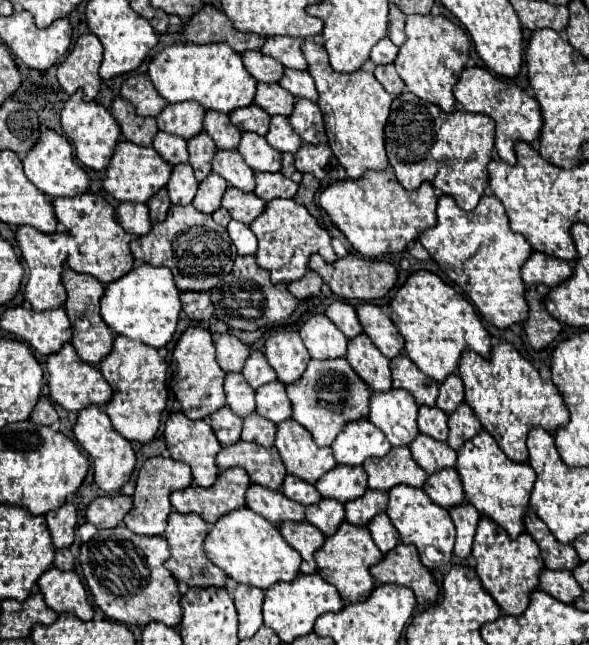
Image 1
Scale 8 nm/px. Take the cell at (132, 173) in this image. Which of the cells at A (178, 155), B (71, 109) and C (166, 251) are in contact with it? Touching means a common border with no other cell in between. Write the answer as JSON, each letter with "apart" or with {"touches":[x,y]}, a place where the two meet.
{"A":{"touches":[161,156]},"B":{"touches":[112,156]},"C":"apart"}

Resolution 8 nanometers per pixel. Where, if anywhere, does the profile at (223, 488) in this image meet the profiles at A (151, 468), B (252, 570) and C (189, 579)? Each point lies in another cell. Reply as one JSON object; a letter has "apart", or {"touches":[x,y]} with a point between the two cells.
{"A":{"touches":[177,490]},"B":{"touches":[228,513]},"C":{"touches":[193,513]}}

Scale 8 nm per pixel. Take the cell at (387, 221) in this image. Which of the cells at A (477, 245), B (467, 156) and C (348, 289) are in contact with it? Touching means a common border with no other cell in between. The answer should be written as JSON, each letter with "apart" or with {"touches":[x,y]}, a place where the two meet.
{"A":{"touches":[436,218]},"B":{"touches":[415,188]},"C":{"touches":[367,258]}}

